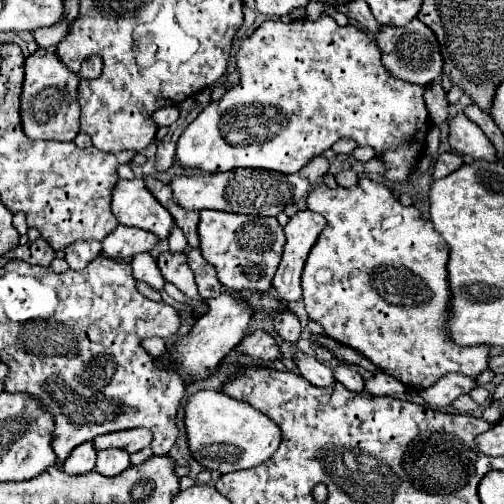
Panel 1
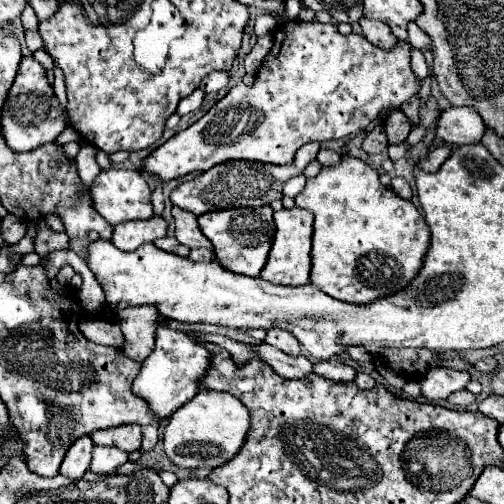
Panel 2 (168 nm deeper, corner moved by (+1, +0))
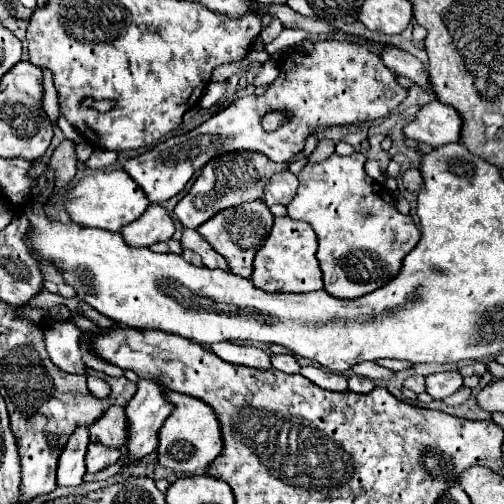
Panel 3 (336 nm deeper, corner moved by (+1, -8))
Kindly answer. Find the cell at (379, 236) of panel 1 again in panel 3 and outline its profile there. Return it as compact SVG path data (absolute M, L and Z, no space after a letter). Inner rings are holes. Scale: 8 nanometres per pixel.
M354 152L352 156L344 158L334 154L316 166L304 166L298 174L298 194L288 204L288 216L308 222L318 236L316 256L324 274L324 290L330 296L344 300L366 296L388 284L388 280L398 276L404 256L410 254L410 250L414 250L420 240L420 230L416 228L410 214L406 216L398 212L392 192L384 184L370 178L364 170L364 164L366 156L362 152Z

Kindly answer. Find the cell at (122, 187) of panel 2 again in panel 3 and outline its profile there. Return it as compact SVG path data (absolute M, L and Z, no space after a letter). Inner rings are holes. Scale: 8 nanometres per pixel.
M98 170L84 176L84 180L72 188L66 200L66 210L76 224L118 232L122 226L138 220L150 206L144 190L124 170Z

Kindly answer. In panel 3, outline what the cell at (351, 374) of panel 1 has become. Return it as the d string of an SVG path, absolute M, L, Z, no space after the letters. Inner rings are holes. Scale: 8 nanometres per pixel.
M306 366L300 370L300 374L324 390L332 390L332 392L346 392L348 390L348 384L346 384L348 380L344 374L334 374L334 372L322 370L318 366Z

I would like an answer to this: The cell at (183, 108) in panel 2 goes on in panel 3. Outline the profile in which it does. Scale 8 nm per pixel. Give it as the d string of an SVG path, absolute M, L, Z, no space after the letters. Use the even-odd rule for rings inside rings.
M210 82L208 88L206 88L206 94L204 94L202 100L200 100L200 108L210 108L210 106L214 106L214 104L222 98L224 88L226 88L224 82Z

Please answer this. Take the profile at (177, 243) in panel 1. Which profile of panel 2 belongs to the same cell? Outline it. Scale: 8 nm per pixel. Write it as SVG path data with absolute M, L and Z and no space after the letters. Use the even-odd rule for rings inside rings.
M151 175L153 181L155 182L156 188L152 192L151 202L153 204L153 211L155 214L162 215L164 210L164 197L162 193L162 180L160 180L157 176Z

